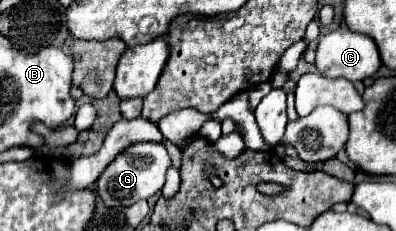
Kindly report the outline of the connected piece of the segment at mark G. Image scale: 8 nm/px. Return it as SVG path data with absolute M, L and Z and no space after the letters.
M141 142L129 146L129 150L119 154L119 158L115 158L115 162L107 166L107 170L101 174L101 178L97 180L97 194L107 206L115 206L115 208L133 206L137 200L147 200L157 192L161 192L169 166L171 166L171 158L163 144Z

